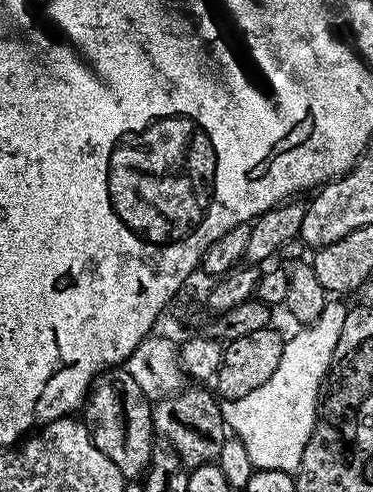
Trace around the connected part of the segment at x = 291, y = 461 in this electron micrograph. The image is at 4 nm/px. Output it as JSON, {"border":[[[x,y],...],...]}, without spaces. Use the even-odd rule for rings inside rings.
{"border":[[[326,309],[317,317],[315,323],[309,323],[293,339],[289,338],[282,349],[282,357],[270,373],[270,381],[266,385],[258,385],[254,393],[246,393],[241,399],[230,399],[223,404],[222,414],[227,430],[235,438],[241,439],[246,445],[246,453],[250,453],[253,468],[265,471],[278,469],[294,473],[302,461],[302,449],[306,449],[306,441],[316,424],[316,404],[322,390],[322,380],[328,373],[332,363],[332,351],[338,345],[338,337],[342,337],[342,325],[345,312]]]}

